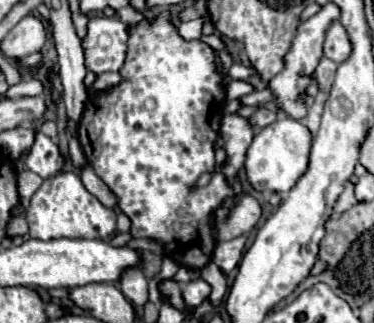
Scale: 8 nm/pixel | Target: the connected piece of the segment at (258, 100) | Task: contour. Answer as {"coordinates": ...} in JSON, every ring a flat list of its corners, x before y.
{"coordinates":[[263,88,263,90,251,92,249,96,243,96,241,104,243,106,253,106,253,104,267,104,267,102,273,102,273,100,275,100,275,96,273,96,271,88]]}

